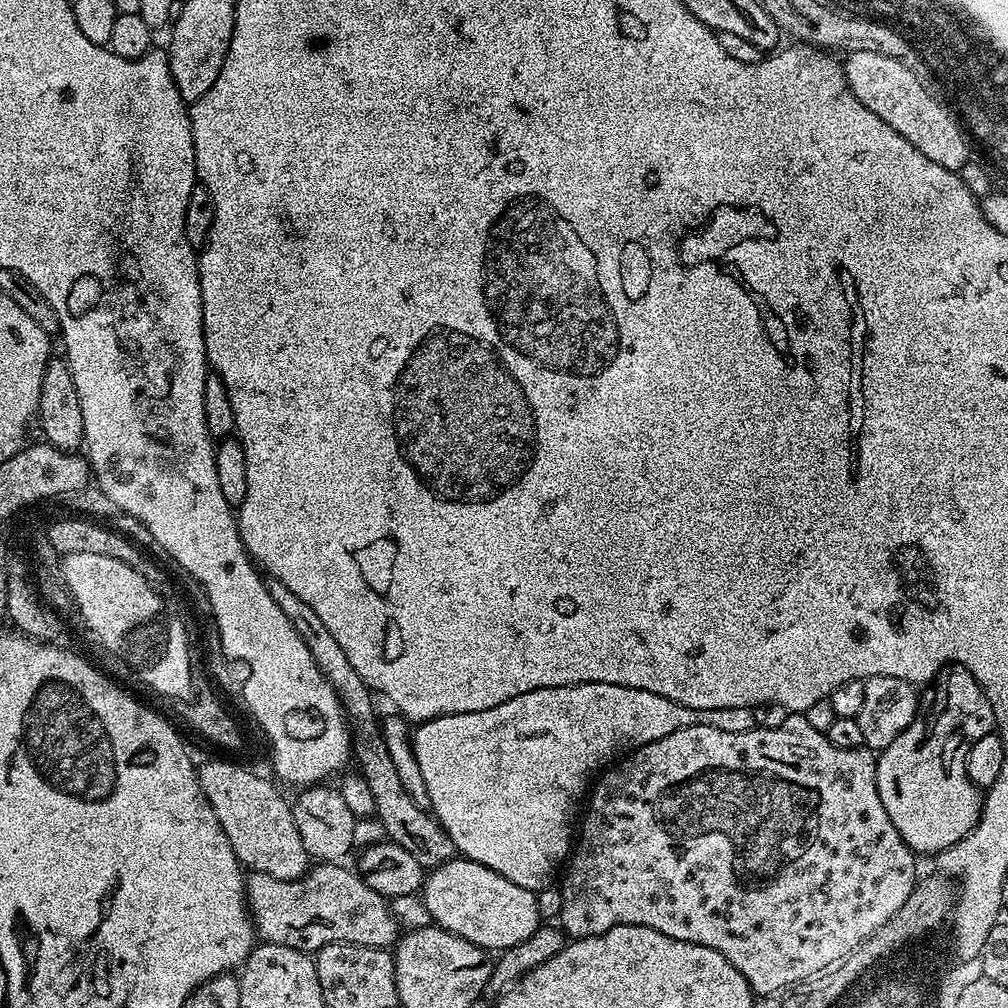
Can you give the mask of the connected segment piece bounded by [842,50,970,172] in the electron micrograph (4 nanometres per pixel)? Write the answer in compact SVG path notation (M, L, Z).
M862 50L847 53L843 57L842 67L854 98L858 98L858 102L862 102L866 110L878 114L878 118L882 118L882 122L886 122L890 130L898 130L898 134L902 134L902 138L906 138L910 146L922 150L926 158L940 166L946 166L951 172L959 172L969 161L969 139L961 123L954 116L953 119L924 89L921 77L910 71L898 58Z

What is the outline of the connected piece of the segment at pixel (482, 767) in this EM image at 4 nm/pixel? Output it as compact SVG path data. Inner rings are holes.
M567 684L561 688L543 688L534 690L530 694L518 694L518 698L510 698L510 702L502 702L490 710L425 720L415 729L412 745L414 754L418 758L418 766L422 770L422 778L426 778L426 790L430 790L431 813L439 820L446 834L450 834L457 853L463 859L478 862L502 874L502 878L537 893L553 883L552 875L555 874L556 867L558 872L570 855L570 849L574 843L574 825L578 820L576 800L585 799L597 773L609 762L617 759L616 752L627 754L634 748L641 748L650 742L658 742L658 738L666 738L666 734L674 734L674 730L682 730L691 724L706 724L709 720L710 714L706 710L694 710L678 702L670 702L670 698L662 698L662 694L650 694L650 690L638 690L630 686L614 686L613 684Z

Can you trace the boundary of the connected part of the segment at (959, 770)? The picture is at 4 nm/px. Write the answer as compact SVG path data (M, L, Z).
M950 664L940 669L936 679L931 681L932 697L923 701L916 717L902 730L888 746L879 749L876 757L876 785L878 798L894 822L894 830L910 846L913 852L936 852L943 854L950 846L959 842L965 834L980 822L982 792L966 774L966 754L970 746L996 728L994 710L978 682L961 664Z

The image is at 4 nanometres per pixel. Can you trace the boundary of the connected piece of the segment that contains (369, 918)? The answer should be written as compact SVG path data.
M320 862L309 867L299 880L279 880L270 874L253 871L246 880L246 895L257 937L269 944L290 946L309 954L319 952L322 946L338 942L391 949L400 939L402 929L400 923L392 917L389 901L382 894L370 890L359 871L352 869L351 872L344 866L340 862Z

